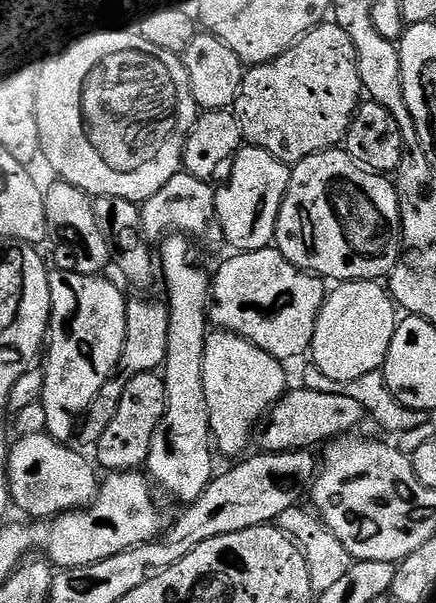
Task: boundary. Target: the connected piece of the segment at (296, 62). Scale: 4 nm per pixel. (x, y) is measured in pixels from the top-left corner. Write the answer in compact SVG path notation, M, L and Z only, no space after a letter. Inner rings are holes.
M322 23L274 61L252 66L241 81L231 112L237 116L242 138L248 144L275 155L275 159L292 167L304 157L340 146L349 133L353 114L357 112L362 101L363 90L357 70L357 52L347 31L343 31L343 27L336 23Z

